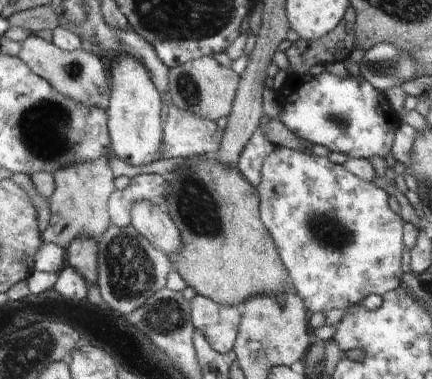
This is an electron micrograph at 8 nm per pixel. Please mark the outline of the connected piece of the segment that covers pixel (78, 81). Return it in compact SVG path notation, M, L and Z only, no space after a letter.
M29 33L21 42L21 48L17 55L20 60L32 69L38 76L47 80L58 92L71 98L78 104L86 106L98 106L107 112L110 106L111 78L109 77L107 63L105 59L90 52L86 48L80 50L62 50L54 43Z

